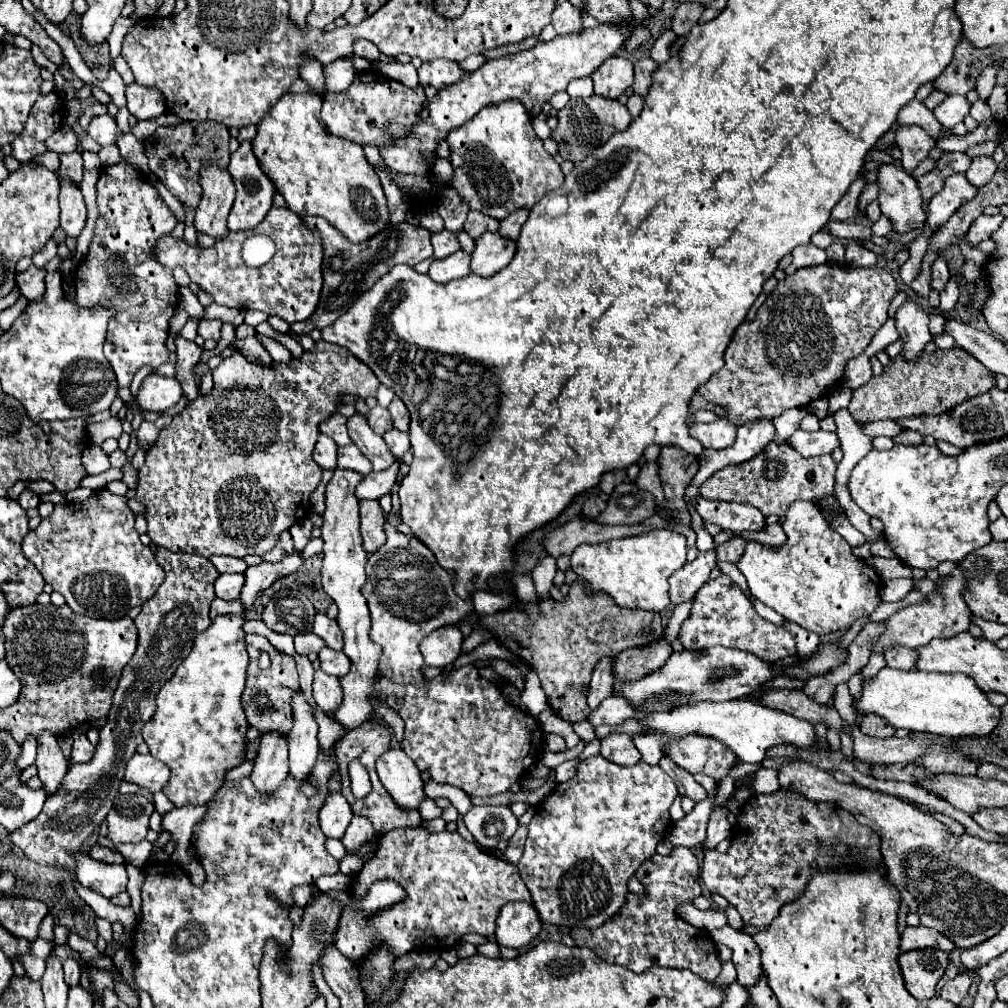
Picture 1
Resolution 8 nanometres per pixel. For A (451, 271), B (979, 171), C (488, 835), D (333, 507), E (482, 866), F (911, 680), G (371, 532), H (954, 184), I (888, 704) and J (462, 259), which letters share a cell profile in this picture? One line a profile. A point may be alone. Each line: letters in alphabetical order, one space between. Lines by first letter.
A J
B
C
D
E
F I
G
H

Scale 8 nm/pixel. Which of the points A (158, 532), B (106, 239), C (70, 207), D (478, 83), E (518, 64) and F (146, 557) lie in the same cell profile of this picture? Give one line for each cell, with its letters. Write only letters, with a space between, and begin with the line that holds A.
A
B
C
D E
F

